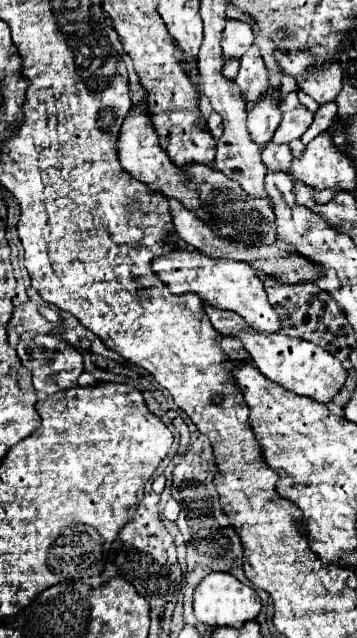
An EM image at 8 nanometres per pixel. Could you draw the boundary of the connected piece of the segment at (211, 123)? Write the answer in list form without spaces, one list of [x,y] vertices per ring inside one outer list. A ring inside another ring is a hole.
[[[211,113],[211,115],[207,117],[207,129],[211,131],[211,135],[213,135],[213,137],[217,137],[217,139],[219,139],[219,135],[223,133],[223,121],[221,121],[219,113]]]

